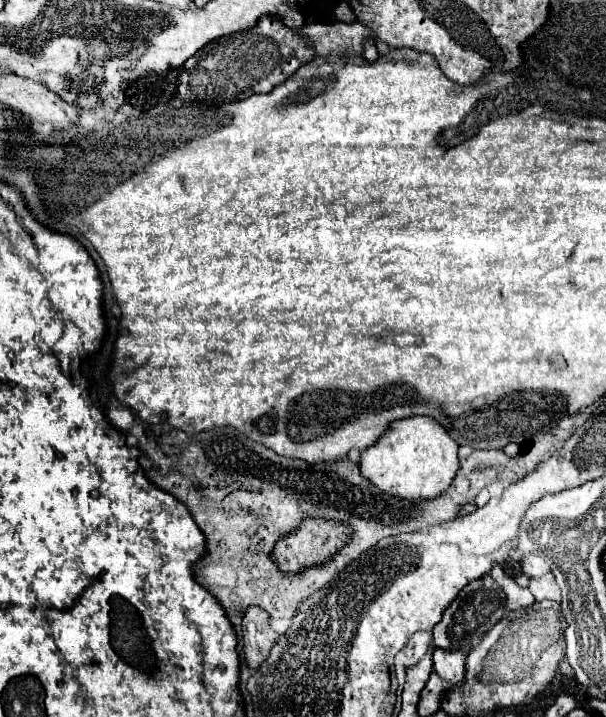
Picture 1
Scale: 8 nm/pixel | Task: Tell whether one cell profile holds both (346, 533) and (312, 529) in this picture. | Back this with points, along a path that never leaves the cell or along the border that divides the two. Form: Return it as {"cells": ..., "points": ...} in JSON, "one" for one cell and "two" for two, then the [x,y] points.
{"cells":"one","points":[[330,528]]}

